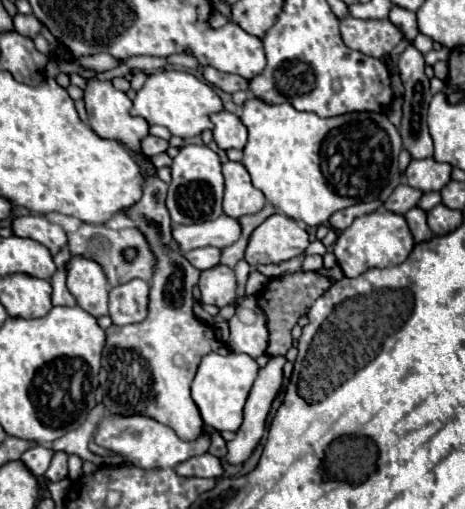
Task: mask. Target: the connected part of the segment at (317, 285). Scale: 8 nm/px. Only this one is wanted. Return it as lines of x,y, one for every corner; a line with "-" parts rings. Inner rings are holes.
295,272
295,274
285,274
279,278
273,278
259,294
259,306
267,314
267,328
269,328
269,356
285,356
287,350
293,344
291,330
297,324
297,320
309,312
313,302
331,286
331,280
325,276
319,276
315,272

